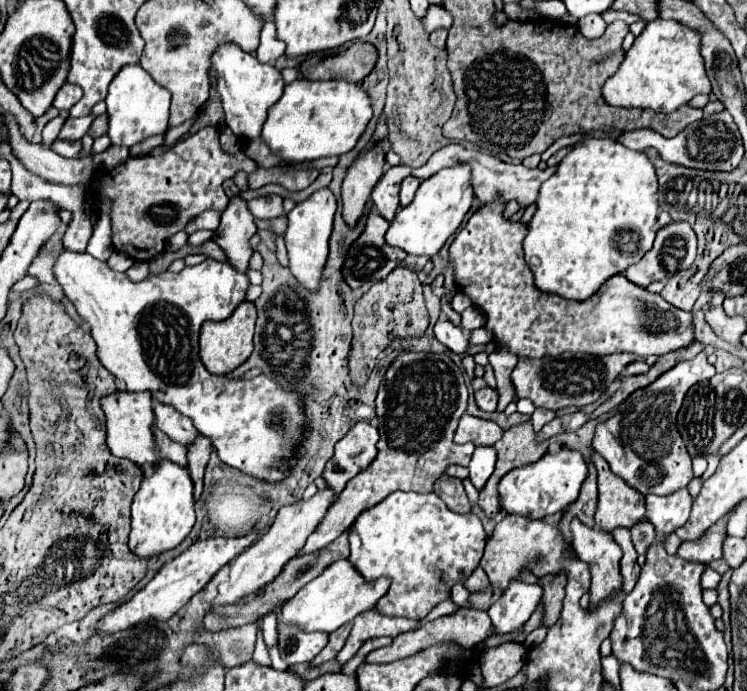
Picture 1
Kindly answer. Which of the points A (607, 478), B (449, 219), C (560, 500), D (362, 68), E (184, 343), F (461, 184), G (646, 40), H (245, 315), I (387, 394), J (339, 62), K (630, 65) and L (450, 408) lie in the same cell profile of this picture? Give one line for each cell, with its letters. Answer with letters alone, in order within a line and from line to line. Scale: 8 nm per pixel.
A
B F
C
D J
E
G K
H
I L

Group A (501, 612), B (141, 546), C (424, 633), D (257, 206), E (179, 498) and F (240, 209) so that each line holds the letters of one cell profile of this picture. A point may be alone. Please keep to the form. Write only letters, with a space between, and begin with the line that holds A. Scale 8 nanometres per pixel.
A
B E
C
D
F

